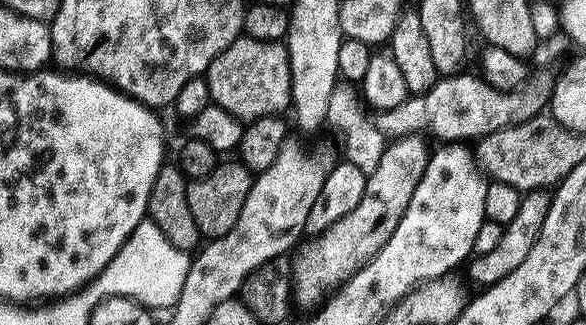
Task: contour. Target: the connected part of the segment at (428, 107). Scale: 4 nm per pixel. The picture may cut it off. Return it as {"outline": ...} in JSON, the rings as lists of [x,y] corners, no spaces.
{"outline":[[[459,72],[453,76],[440,77],[440,80],[423,95],[415,94],[400,106],[391,107],[391,132],[383,136],[387,140],[404,138],[423,132],[425,128],[433,132],[442,143],[467,142],[472,138],[478,140],[496,131],[519,125],[534,119],[539,108],[535,100],[529,100],[517,92],[501,93],[491,87],[478,75]]]}

